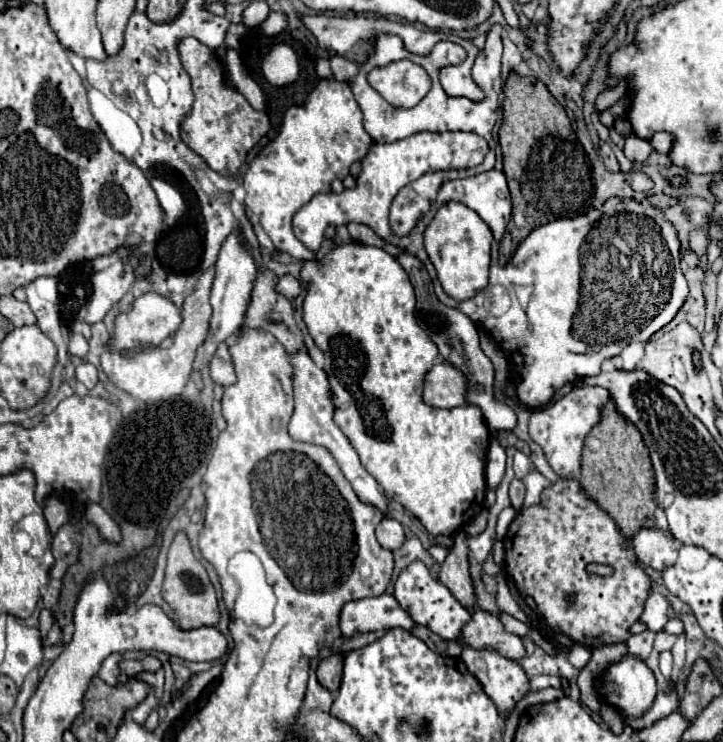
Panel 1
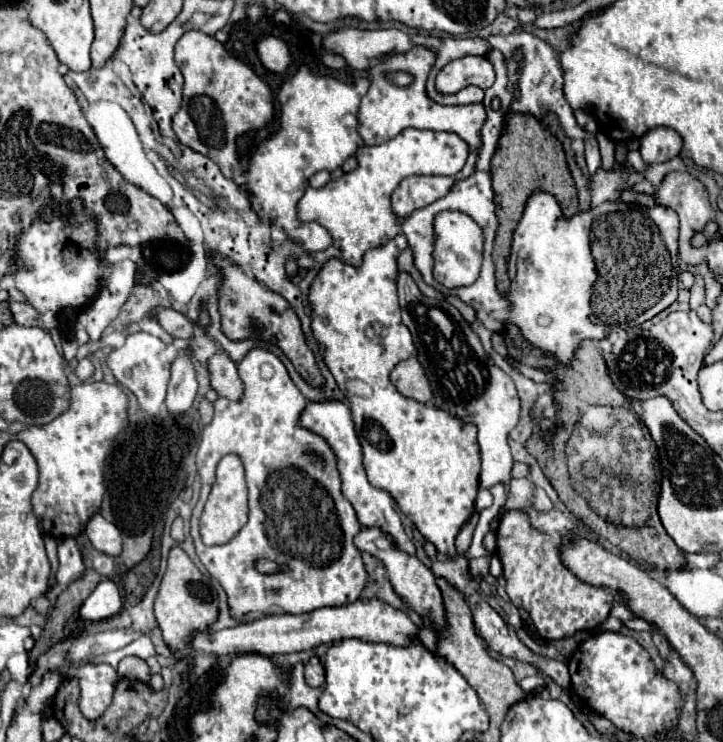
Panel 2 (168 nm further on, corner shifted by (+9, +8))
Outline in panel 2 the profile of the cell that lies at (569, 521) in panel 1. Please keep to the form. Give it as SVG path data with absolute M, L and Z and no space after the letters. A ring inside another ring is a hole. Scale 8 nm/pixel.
M508 511L496 531L496 551L500 557L500 531L502 531L502 569L506 579L506 593L516 607L524 607L538 629L538 633L548 639L572 637L576 631L598 629L612 605L616 593L608 593L604 587L594 587L580 581L568 567L564 567L560 551L566 539L560 535L548 535L532 527L526 511ZM502 527L502 529L500 529Z

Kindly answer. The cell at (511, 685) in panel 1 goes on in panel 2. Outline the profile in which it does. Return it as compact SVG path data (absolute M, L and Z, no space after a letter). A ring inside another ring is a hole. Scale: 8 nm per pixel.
M364 527L356 535L356 547L360 551L370 551L376 559L380 559L386 565L386 571L388 571L388 577L390 577L394 593L410 609L414 609L422 619L428 617L436 629L442 631L446 627L446 609L444 609L444 603L442 603L442 593L440 593L438 585L436 585L434 573L422 561L418 561L416 555L408 555L406 551L396 547L394 541L380 527Z

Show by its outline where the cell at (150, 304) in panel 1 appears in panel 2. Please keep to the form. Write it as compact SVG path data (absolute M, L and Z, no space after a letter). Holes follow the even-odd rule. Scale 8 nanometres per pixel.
M154 307L154 319L172 335L172 337L182 337L190 339L194 335L194 325L186 315L180 311L174 311L170 307Z

